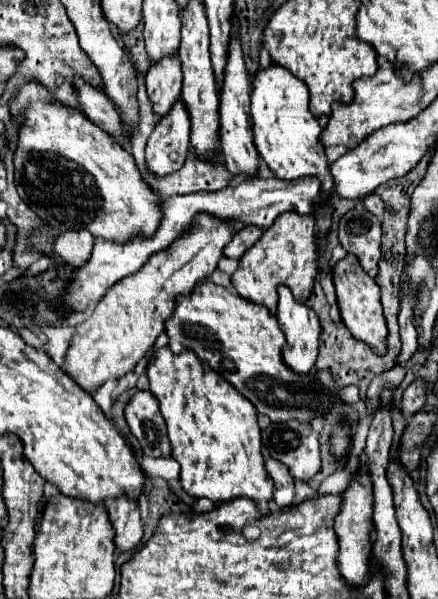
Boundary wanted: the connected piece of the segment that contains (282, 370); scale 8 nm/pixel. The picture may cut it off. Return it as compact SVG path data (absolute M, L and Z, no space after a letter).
M201 280L189 296L175 298L175 312L165 320L165 334L169 336L169 350L173 354L185 348L193 350L199 360L207 362L211 370L233 384L271 422L309 422L325 416L335 404L335 396L329 390L333 388L331 374L319 370L295 374L287 370L281 360L285 338L277 320L269 316L265 306L249 302L219 284Z

